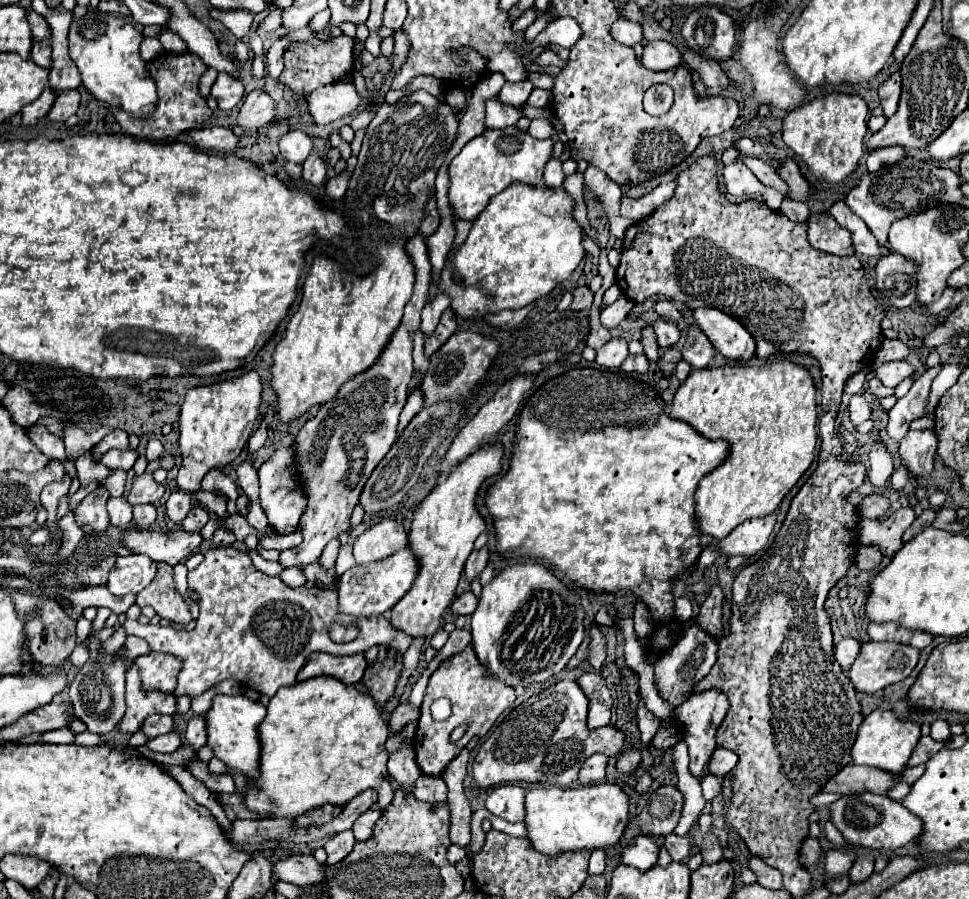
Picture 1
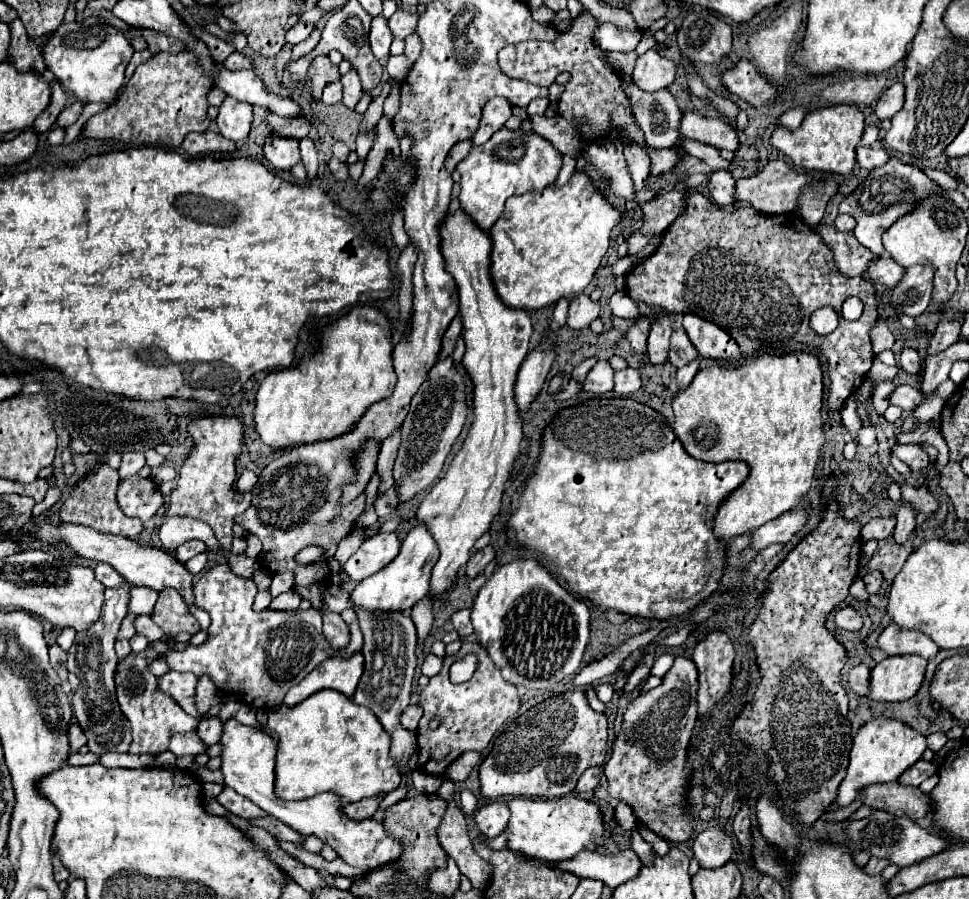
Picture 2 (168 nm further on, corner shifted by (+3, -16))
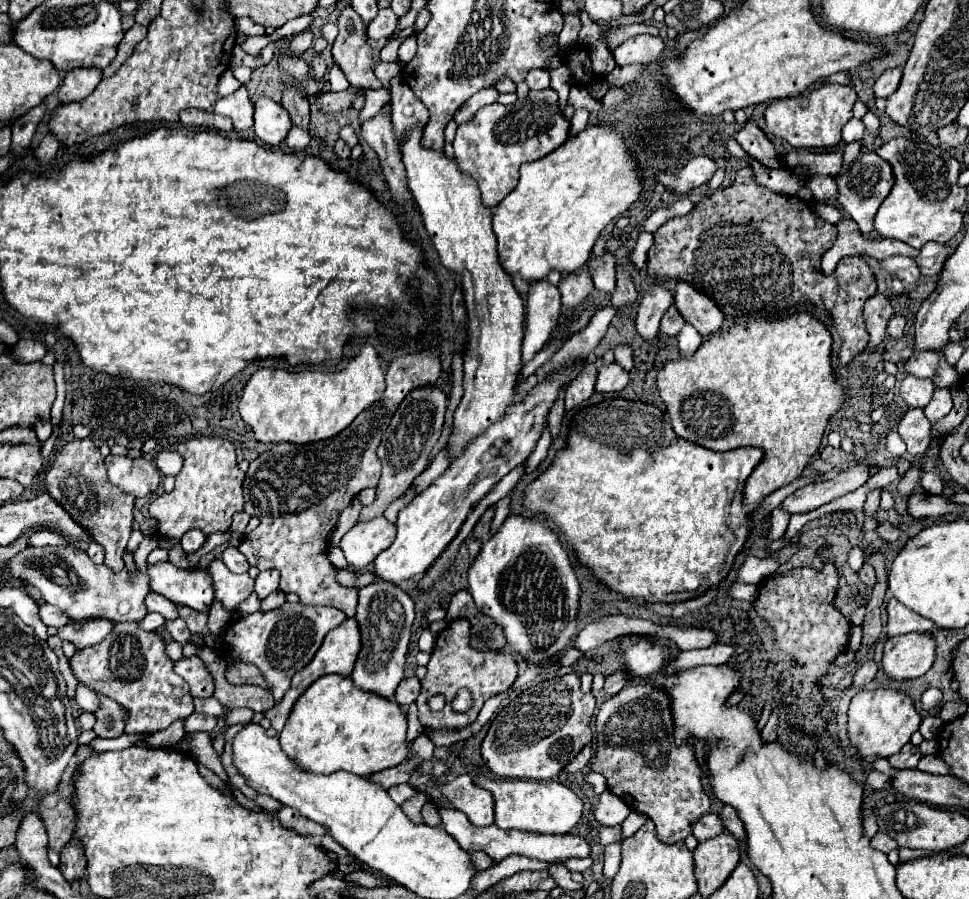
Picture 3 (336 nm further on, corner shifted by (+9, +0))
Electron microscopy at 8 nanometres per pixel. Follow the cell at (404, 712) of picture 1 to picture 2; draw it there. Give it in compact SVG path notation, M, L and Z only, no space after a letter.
M409 706L409 708L403 712L403 716L401 716L403 728L415 732L415 730L417 730L417 724L419 724L419 720L421 720L421 716L423 716L421 706Z

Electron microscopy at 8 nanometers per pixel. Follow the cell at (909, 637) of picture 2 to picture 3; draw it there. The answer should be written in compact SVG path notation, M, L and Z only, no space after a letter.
M897 598L889 600L887 612L889 612L889 624L887 624L889 636L909 634L909 632L933 632L935 630L935 624L931 620L921 618L917 612L903 606Z

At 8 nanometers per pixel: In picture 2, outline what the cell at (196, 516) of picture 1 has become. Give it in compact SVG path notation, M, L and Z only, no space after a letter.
M187 540L185 544L181 544L181 546L177 548L177 560L187 562L187 560L193 558L195 554L203 552L205 548L207 548L207 546L205 546L205 542L201 542L201 540Z

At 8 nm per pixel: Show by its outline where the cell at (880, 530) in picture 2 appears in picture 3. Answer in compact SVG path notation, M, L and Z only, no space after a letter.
M881 522L879 524L879 528L877 528L877 534L887 542L887 544L895 544L897 540L899 540L899 528L897 526L893 526L893 524L889 524L889 522Z

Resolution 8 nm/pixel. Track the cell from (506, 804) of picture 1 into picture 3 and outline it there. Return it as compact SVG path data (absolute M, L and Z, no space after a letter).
M457 776L455 780L441 786L441 794L453 804L453 808L467 814L467 818L475 826L487 826L493 824L493 796L475 786L471 782L471 776Z

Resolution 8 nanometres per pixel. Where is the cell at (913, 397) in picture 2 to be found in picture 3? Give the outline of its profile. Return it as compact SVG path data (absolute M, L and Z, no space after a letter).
M909 374L901 382L899 392L909 408L925 408L933 396L933 390L935 390L935 384L931 380L921 380L921 378L915 378Z

